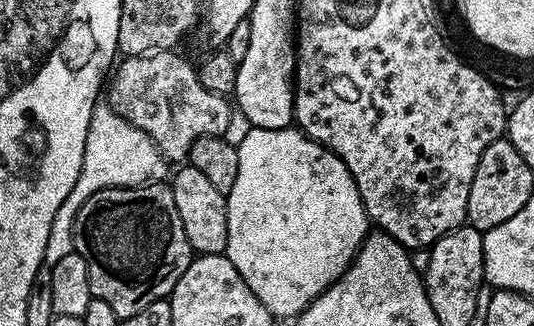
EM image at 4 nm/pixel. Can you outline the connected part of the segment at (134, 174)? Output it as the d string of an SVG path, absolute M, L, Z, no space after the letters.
M106 103L96 104L93 115L89 119L89 131L85 135L85 155L81 163L81 175L77 175L77 183L73 183L73 191L57 207L57 215L53 215L53 227L49 227L49 243L45 243L44 262L48 266L57 263L64 255L73 251L73 223L77 211L91 198L93 194L102 189L128 189L134 185L159 183L164 180L163 165L165 159L160 155L159 149L133 123L129 123L117 111L113 111Z

